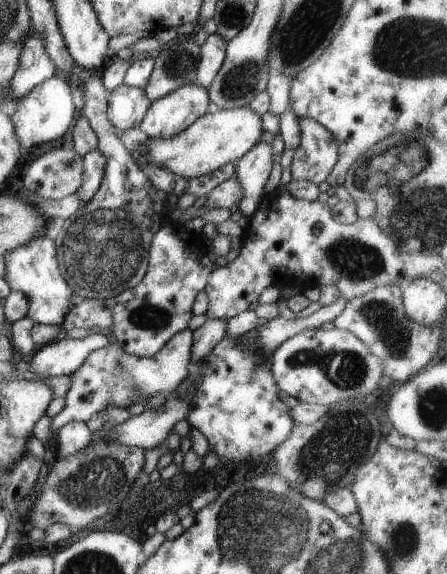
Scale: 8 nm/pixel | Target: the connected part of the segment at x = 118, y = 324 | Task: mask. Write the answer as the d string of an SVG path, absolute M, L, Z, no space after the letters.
M169 220L154 232L149 246L148 265L138 284L110 299L82 299L78 304L72 304L61 322L63 334L73 328L101 331L110 328L112 330L110 339L119 345L122 352L136 357L148 357L161 350L176 332L187 328L188 320L192 316L191 305L194 298L205 288L209 275L216 268L208 255L209 242L200 233L189 232L182 224Z

